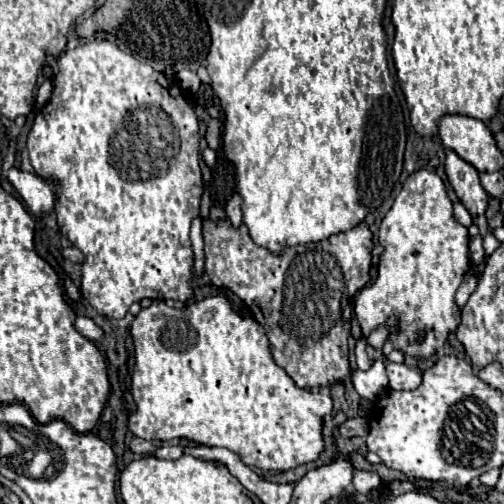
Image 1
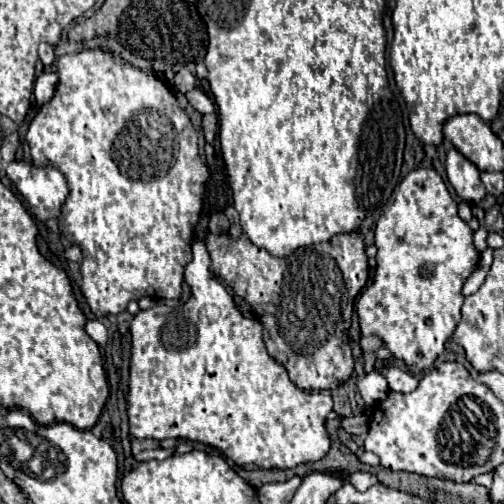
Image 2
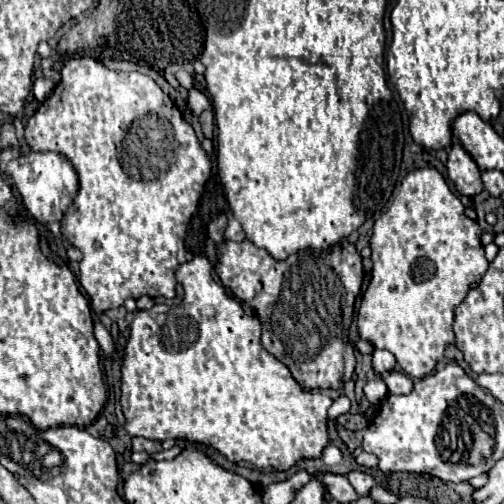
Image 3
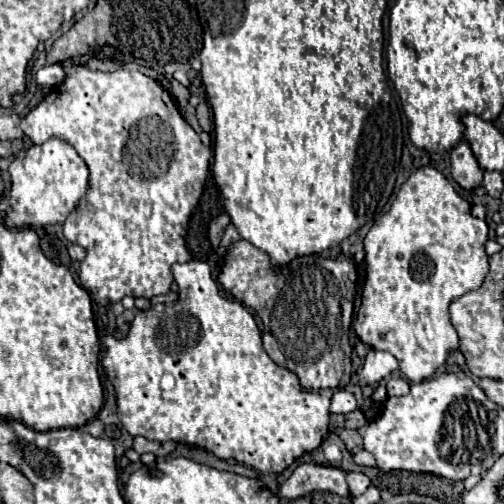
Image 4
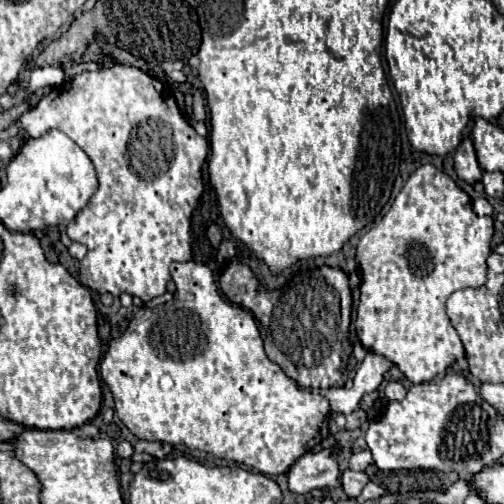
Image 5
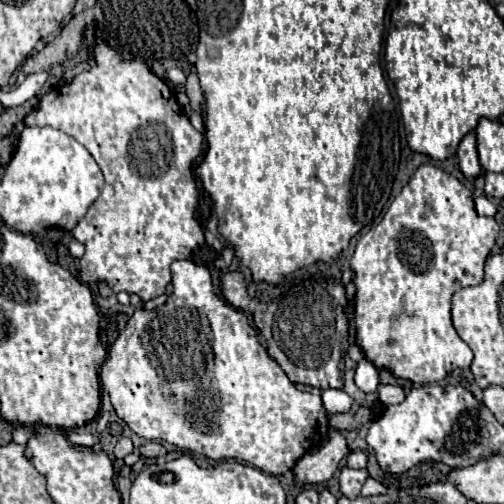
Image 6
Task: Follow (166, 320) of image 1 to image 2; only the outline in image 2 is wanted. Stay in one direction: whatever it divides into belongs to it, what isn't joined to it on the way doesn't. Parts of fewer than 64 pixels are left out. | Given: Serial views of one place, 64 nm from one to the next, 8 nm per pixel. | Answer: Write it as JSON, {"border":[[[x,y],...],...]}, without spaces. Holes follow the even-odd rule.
{"border":[[[200,238],[192,242],[192,254],[194,260],[184,272],[192,288],[190,300],[176,310],[156,302],[152,308],[140,310],[130,322],[132,360],[126,398],[130,434],[134,438],[186,438],[202,442],[226,452],[236,466],[256,464],[262,470],[286,470],[324,458],[330,448],[324,420],[332,410],[332,398],[322,392],[298,388],[288,378],[286,368],[268,356],[262,340],[262,324],[256,318],[244,318],[226,288],[210,276],[210,256]]]}

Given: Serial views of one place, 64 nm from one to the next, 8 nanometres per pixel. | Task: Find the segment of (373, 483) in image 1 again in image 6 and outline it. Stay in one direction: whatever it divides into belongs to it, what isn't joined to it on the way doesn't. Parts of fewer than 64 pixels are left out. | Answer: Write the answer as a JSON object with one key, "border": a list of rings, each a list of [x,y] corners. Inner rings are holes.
{"border":[[[344,468],[340,474],[340,492],[346,498],[356,498],[364,486],[368,478],[366,470],[352,470],[352,468]]]}

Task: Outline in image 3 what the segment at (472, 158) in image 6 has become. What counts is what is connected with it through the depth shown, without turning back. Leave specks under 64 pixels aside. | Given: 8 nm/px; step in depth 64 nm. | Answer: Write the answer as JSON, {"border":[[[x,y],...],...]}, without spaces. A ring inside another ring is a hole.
{"border":[[[460,144],[452,146],[452,150],[448,154],[446,170],[448,170],[450,182],[462,196],[472,198],[484,190],[482,180],[480,180],[480,168],[476,166],[476,162],[470,158],[470,154]]]}

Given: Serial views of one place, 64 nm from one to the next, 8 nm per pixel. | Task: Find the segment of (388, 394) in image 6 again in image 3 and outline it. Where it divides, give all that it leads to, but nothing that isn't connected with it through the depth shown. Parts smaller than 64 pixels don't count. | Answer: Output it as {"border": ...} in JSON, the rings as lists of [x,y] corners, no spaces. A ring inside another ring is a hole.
{"border":[[[390,370],[390,392],[392,394],[408,394],[414,388],[414,380],[402,372]]]}

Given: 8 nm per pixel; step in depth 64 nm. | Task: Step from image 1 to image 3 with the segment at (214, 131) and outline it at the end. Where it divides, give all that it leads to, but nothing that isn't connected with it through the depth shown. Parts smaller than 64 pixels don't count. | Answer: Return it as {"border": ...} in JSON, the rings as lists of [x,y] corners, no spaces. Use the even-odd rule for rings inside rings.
{"border":[[[204,110],[204,112],[198,116],[198,120],[200,120],[200,124],[202,124],[204,136],[212,140],[212,136],[214,136],[214,112],[212,112],[212,110]]]}

